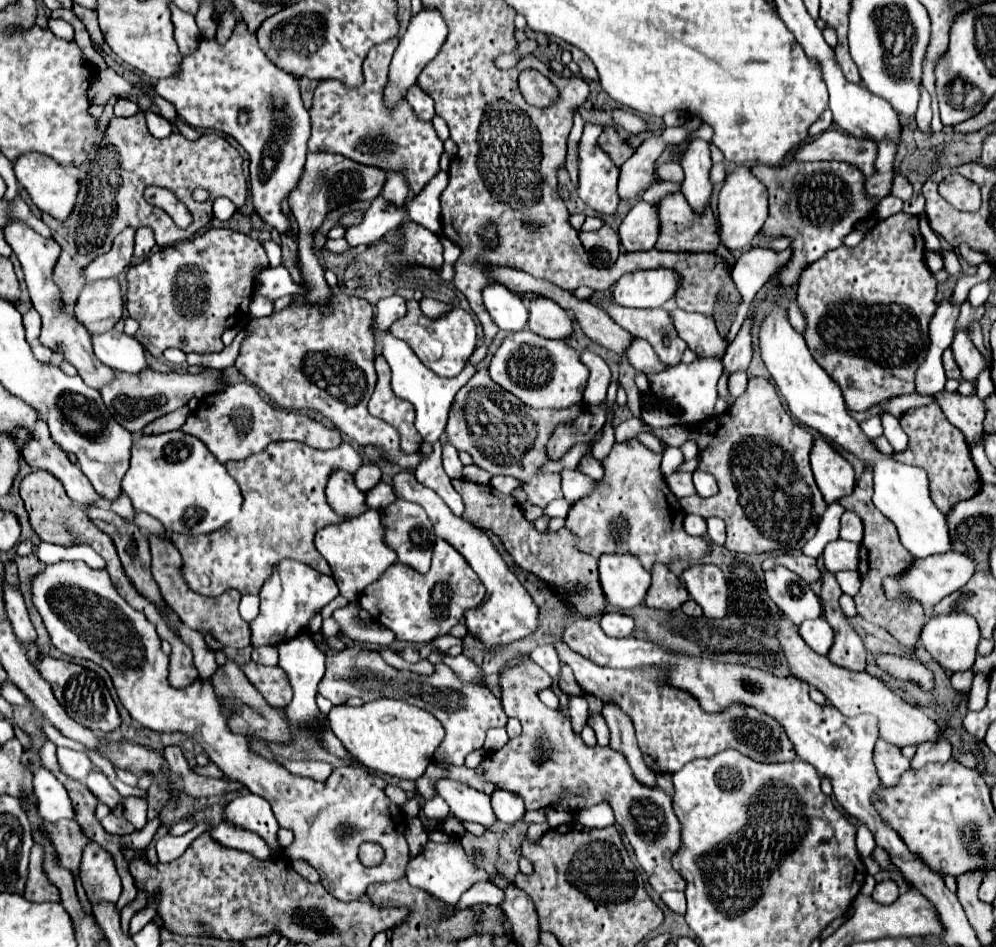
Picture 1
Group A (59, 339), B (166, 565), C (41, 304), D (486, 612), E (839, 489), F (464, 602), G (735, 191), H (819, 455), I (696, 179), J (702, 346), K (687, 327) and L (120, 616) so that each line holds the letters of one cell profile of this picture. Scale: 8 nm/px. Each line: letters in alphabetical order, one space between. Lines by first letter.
A C
B
D
E H
F
G
I
J K
L

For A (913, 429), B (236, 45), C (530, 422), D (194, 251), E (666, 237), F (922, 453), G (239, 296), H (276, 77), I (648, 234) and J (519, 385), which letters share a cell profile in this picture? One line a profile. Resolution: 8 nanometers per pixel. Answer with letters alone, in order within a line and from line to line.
A F
B H
C
D G
E
I
J

